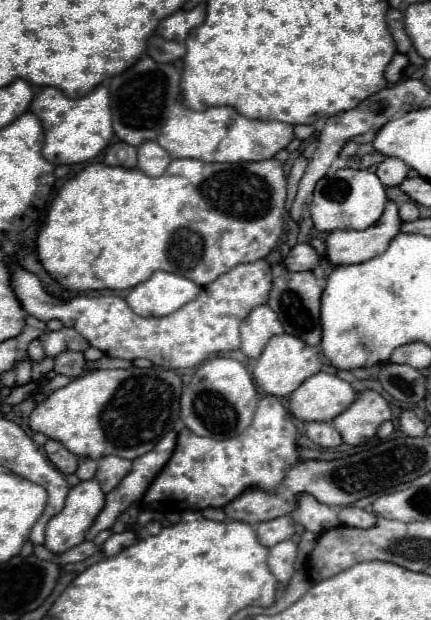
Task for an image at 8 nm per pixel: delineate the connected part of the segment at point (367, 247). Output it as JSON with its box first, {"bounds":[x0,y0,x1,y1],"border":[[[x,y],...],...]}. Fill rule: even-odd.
{"bounds":[326,204,402,266],"border":[[[386,204],[380,220],[366,230],[336,230],[326,238],[326,258],[332,266],[350,266],[366,262],[382,254],[392,238],[400,232],[402,220],[398,218],[398,206]]]}

